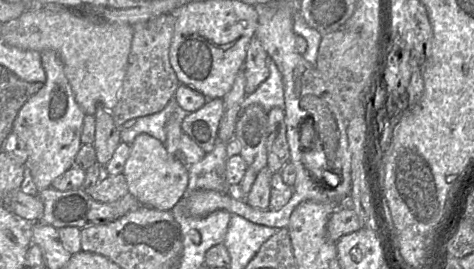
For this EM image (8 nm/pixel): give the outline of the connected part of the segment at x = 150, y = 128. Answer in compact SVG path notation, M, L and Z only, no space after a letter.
M172 98L163 110L137 118L135 125L129 129L120 129L121 141L131 146L139 134L147 133L164 143L167 138L166 124L168 120L174 114L182 112L183 109L175 98Z

